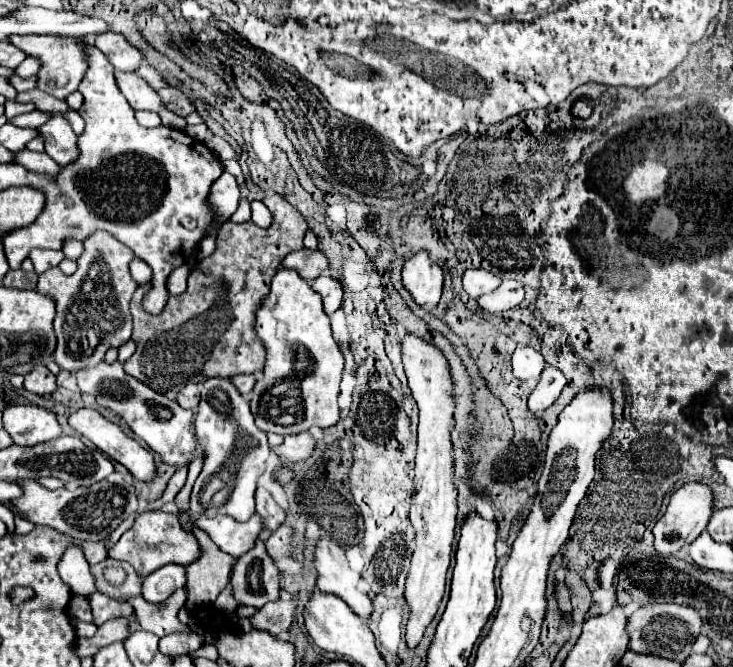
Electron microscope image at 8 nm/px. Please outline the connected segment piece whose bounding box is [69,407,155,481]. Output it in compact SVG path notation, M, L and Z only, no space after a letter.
M87 407L77 409L73 415L69 415L69 425L71 425L79 435L87 437L93 445L97 445L103 453L107 453L113 461L125 465L125 467L133 473L135 479L139 479L139 481L151 481L151 479L153 479L153 475L155 475L153 455L151 455L145 447L141 447L139 441L135 441L135 439L131 439L129 435L125 435L119 425L113 425L109 419L105 419L105 417L103 417L101 413L97 413L95 409L87 409Z

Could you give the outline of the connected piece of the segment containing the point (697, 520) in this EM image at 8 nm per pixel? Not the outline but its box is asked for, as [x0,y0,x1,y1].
[653,481,715,555]

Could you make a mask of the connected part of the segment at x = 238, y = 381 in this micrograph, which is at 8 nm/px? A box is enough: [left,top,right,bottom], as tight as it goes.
[233,375,255,399]

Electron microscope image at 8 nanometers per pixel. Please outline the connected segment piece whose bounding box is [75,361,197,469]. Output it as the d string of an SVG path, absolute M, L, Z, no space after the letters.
M119 361L115 363L97 363L95 367L85 367L83 371L75 373L77 385L83 393L93 393L99 401L99 405L113 409L121 419L127 421L127 425L133 429L133 433L143 439L159 457L163 463L173 467L185 467L193 459L193 451L197 449L195 429L193 429L193 411L187 411L179 407L177 401L153 391L151 387L143 385L135 377L127 375L123 371L123 365Z

